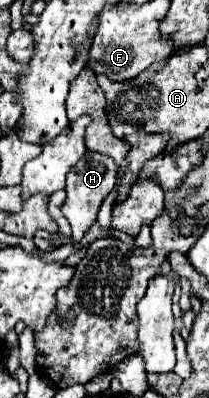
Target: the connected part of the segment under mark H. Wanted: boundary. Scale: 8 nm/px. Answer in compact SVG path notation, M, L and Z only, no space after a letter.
M87 151L79 159L79 163L71 167L71 171L67 173L67 199L61 207L63 215L73 227L73 235L69 239L71 243L79 243L83 235L89 231L89 227L95 223L103 199L115 189L115 181L117 181L117 165L105 155L93 155L93 151Z

